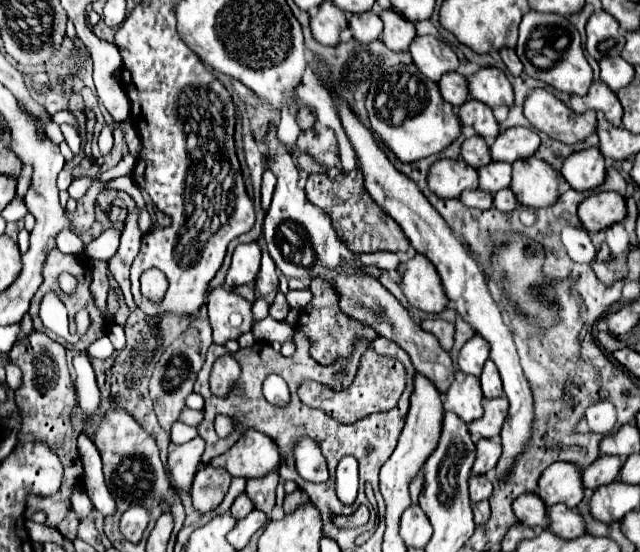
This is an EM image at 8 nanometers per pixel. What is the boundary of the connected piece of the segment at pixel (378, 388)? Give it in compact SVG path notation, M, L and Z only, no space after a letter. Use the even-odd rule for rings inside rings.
M367 348L367 352L361 356L359 372L355 376L353 384L347 386L345 390L333 392L319 382L307 380L305 384L301 384L297 394L303 404L313 406L313 408L321 408L343 424L353 424L373 412L385 412L385 410L395 408L397 400L401 398L401 394L405 390L405 380L407 380L407 372L399 360L391 360L389 356L381 356L381 354L373 352L373 348Z

